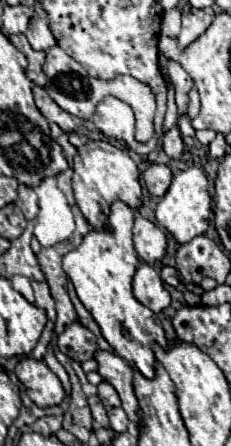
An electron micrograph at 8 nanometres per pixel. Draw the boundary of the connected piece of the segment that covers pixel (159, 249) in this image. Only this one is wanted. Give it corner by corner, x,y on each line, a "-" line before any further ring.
138,214
134,218
134,246
136,246
140,260
144,260
146,264
152,266
154,262
160,262
164,258
166,246
168,246
168,236
166,236
164,228
160,228
158,224
154,224

